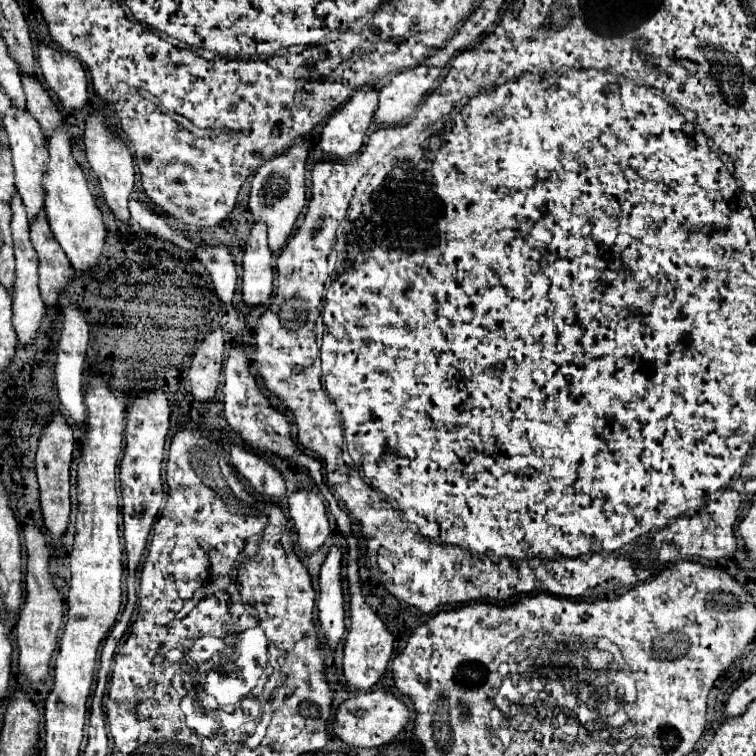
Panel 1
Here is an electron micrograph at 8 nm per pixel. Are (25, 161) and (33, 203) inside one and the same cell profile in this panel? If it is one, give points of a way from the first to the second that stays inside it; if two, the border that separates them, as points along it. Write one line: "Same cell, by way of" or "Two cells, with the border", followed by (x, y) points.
Same cell, by way of (29, 182)

